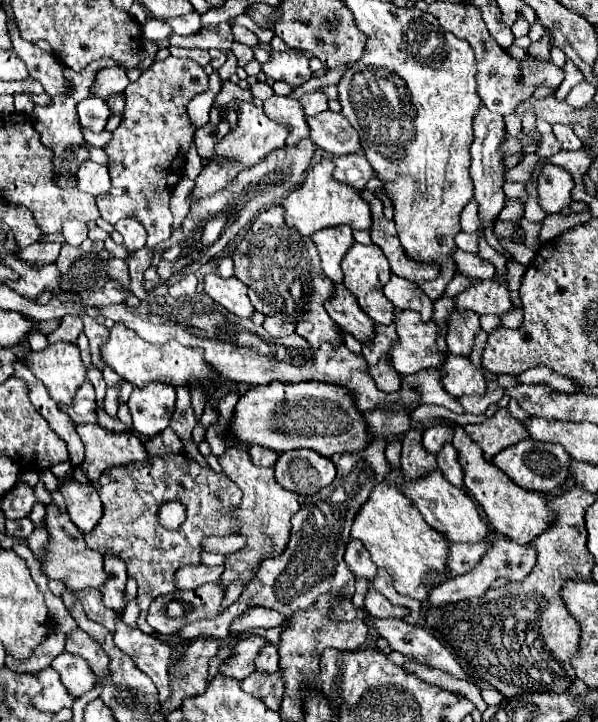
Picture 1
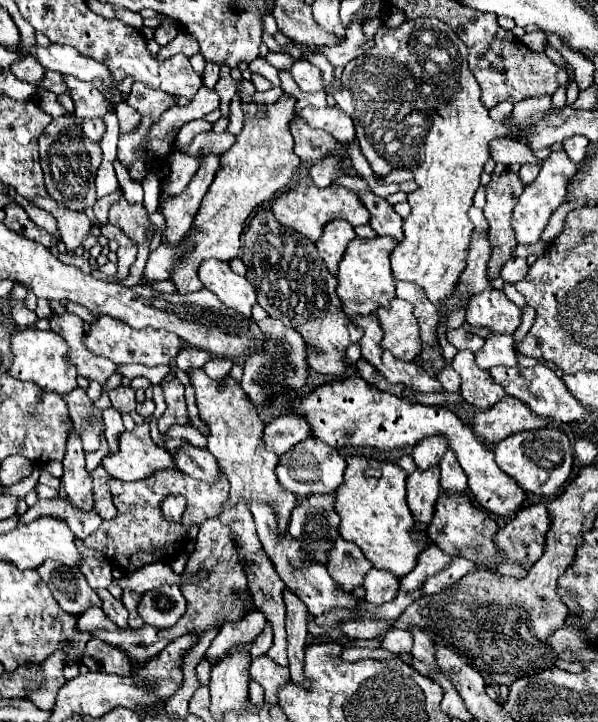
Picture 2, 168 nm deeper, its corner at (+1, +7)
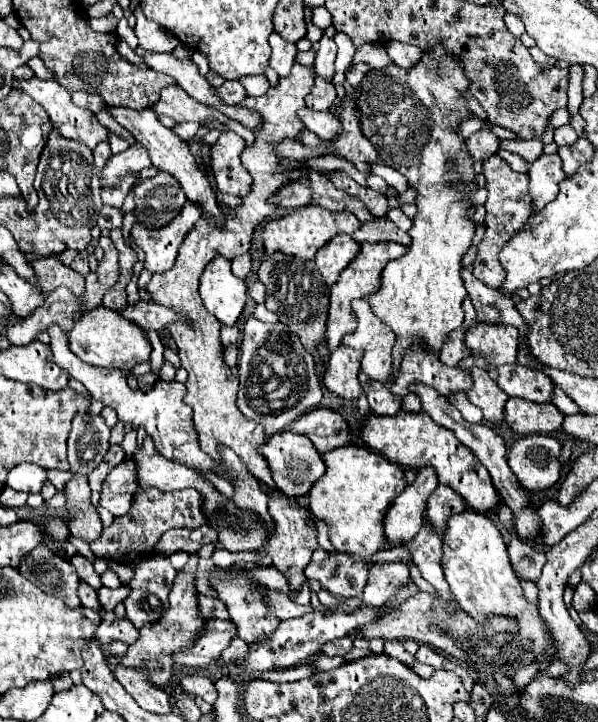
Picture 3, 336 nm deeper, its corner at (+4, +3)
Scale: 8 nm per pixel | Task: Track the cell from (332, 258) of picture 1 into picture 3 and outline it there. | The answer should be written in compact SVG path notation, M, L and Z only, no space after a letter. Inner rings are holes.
M336 236L336 240L332 240L332 244L326 244L324 248L320 248L320 252L316 252L316 266L318 272L324 276L324 282L328 286L336 284L340 272L354 260L354 256L360 252L360 244L348 236Z

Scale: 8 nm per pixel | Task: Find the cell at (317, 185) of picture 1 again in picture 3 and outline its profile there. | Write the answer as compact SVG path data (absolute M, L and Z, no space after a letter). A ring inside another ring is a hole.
M308 204L304 208L298 208L296 212L288 212L286 216L264 224L264 230L262 230L264 250L268 252L268 256L272 256L272 252L278 250L278 252L284 252L286 256L314 260L314 254L318 252L318 248L328 244L334 236L354 234L358 228L360 228L360 222L356 220L356 216L348 212L332 214L332 212L324 212L324 208L316 208L314 204Z

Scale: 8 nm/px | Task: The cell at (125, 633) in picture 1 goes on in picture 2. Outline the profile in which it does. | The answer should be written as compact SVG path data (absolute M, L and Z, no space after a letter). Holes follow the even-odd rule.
M99 590L97 592L99 594L99 598L103 600L103 612L105 612L105 616L117 626L117 628L129 628L129 624L127 624L127 610L125 610L125 606L123 606L123 602L121 600L117 600L117 598L113 598L107 590Z

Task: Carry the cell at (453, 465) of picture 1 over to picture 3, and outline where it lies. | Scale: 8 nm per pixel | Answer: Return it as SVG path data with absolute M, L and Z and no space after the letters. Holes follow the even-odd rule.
M440 484L428 500L426 522L432 526L434 532L438 532L442 536L446 532L448 518L462 510L464 510L464 500L460 500L460 496L456 496L456 492L452 492L452 488L444 488Z

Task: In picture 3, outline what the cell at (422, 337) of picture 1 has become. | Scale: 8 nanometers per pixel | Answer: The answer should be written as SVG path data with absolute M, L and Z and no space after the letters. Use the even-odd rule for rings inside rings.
M354 300L352 312L358 320L358 326L352 334L342 338L344 346L350 346L362 352L360 370L378 382L388 382L392 370L392 344L396 336L384 328L384 322L372 312L368 300Z

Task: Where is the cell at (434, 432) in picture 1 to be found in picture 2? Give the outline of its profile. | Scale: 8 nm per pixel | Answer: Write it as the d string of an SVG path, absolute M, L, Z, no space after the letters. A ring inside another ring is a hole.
M435 434L435 436L429 436L429 438L421 440L421 442L417 442L413 446L411 456L413 456L413 460L415 460L415 464L419 468L431 468L431 464L439 464L445 450L447 450L445 436Z

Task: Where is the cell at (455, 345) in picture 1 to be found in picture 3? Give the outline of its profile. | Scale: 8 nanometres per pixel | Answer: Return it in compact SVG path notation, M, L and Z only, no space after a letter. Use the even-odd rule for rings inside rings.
M458 328L450 334L450 340L448 344L444 344L444 348L440 350L440 360L442 364L448 364L448 366L458 366L458 362L468 356L468 348L464 348L464 328Z

